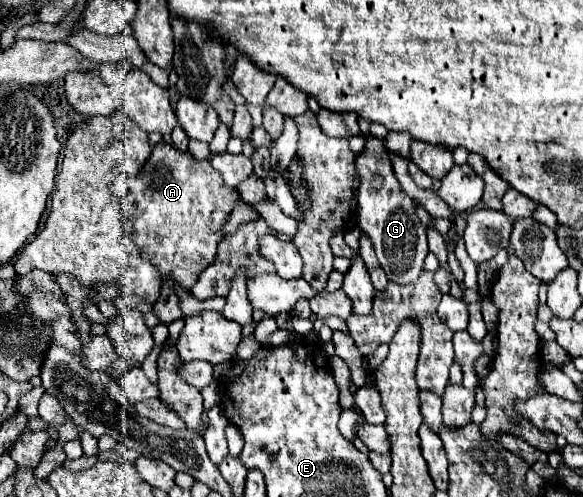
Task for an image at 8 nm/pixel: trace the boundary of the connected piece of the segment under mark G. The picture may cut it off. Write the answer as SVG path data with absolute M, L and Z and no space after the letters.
M367 137L365 149L355 159L355 167L359 173L357 187L357 223L361 231L371 237L377 259L383 265L389 281L393 283L413 283L423 271L423 259L429 253L425 227L415 215L415 207L409 195L403 193L399 181L393 175L393 165L385 143L375 137Z

